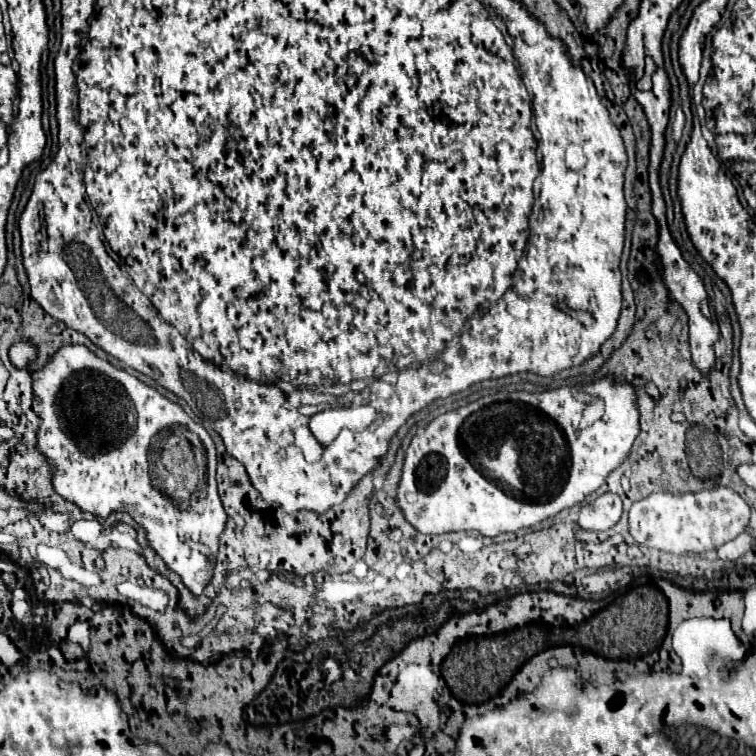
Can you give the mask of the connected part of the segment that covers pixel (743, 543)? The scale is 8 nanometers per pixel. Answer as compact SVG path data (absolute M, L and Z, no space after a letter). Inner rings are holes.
M742 533L740 537L736 537L736 541L730 541L726 545L722 545L720 551L720 559L722 561L736 561L738 557L742 557L752 545L752 537L748 533Z

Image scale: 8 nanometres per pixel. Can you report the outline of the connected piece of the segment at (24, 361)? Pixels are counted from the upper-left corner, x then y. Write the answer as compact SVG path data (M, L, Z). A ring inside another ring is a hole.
M20 341L10 347L10 361L16 367L26 367L36 357L36 347L32 343Z

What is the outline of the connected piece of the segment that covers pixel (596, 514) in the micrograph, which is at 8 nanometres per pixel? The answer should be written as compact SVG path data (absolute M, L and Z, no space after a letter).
M600 495L584 505L578 515L578 527L584 531L606 531L618 523L622 511L616 509L616 495Z

